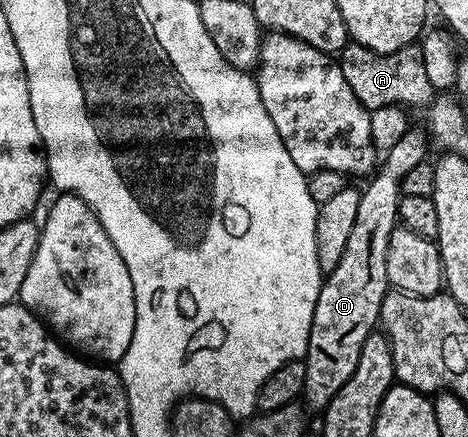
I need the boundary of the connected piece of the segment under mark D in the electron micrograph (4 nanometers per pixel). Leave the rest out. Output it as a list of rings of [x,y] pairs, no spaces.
[[[416,130],[405,132],[397,145],[384,155],[376,174],[368,181],[370,184],[361,192],[359,215],[355,218],[355,230],[351,230],[347,250],[343,252],[339,266],[324,277],[321,293],[315,302],[309,345],[303,357],[303,400],[310,409],[323,410],[331,398],[347,386],[347,378],[351,378],[351,374],[355,374],[355,366],[359,366],[359,354],[367,338],[378,327],[381,303],[391,288],[387,278],[387,248],[391,234],[399,227],[397,215],[405,177],[426,163],[425,155],[429,148],[431,144],[426,133],[424,136]]]

